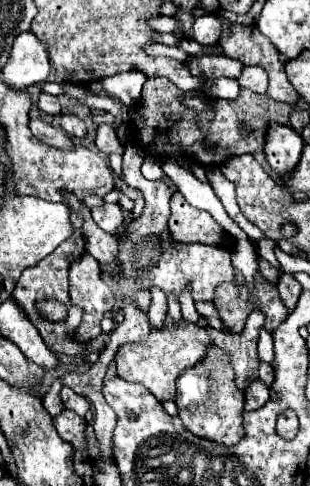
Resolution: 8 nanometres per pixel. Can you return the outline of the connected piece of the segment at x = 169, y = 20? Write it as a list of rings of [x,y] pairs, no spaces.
[[[151,17],[151,19],[147,19],[147,25],[155,31],[163,31],[163,33],[173,33],[179,29],[177,19],[173,19],[173,17]]]

